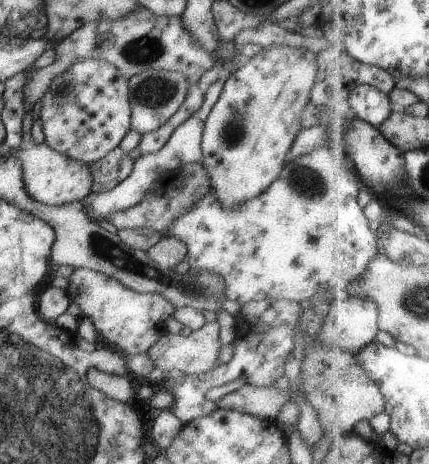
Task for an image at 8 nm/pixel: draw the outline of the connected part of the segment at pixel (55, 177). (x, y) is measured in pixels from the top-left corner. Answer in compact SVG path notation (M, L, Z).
M45 142L24 148L24 152L16 152L18 162L23 169L23 182L26 193L34 200L46 205L62 205L75 201L83 201L88 194L93 193L93 179L88 162L82 162L66 154L54 151Z

